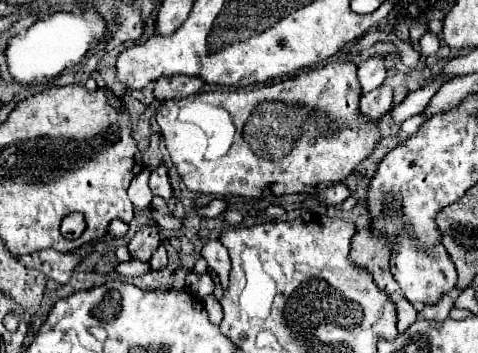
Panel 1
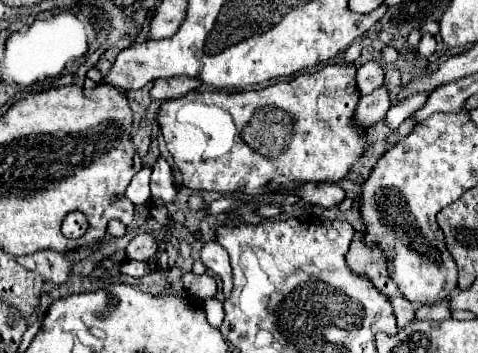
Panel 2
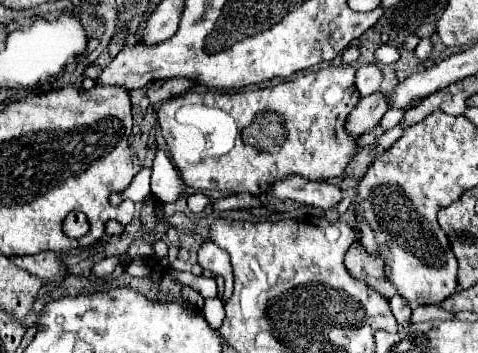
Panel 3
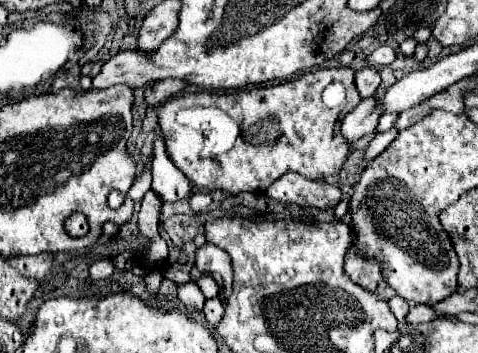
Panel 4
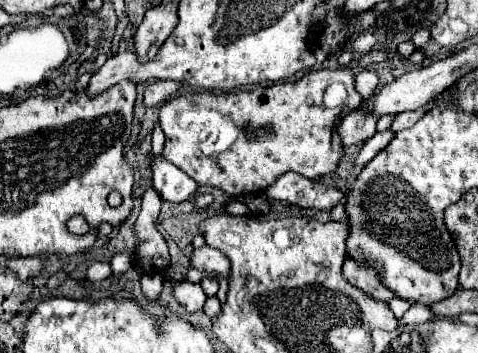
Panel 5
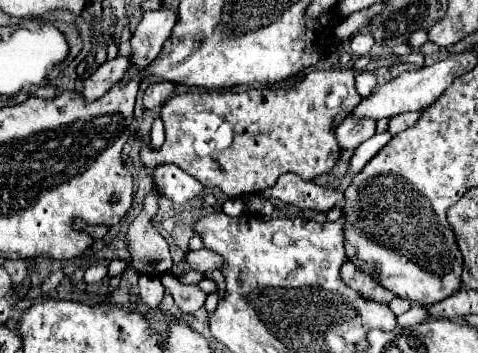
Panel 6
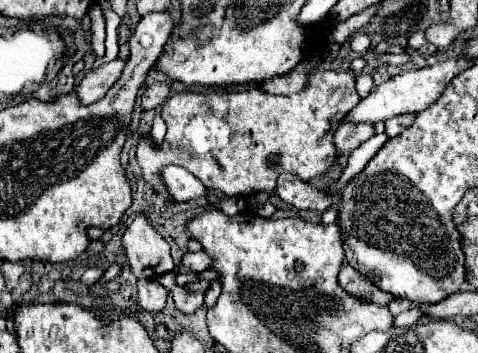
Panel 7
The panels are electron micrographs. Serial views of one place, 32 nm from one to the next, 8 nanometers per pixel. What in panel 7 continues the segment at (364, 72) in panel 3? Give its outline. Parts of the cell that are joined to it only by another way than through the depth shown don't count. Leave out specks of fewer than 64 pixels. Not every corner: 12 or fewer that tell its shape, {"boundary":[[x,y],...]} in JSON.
{"boundary":[[370,74],[356,76],[356,92],[362,98],[374,88]]}

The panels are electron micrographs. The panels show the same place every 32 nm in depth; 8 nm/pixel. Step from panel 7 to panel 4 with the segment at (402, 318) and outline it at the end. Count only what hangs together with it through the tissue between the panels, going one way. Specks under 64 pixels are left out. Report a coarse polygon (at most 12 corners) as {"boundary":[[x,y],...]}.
{"boundary":[[414,306],[406,322],[418,324],[446,318],[432,306]]}

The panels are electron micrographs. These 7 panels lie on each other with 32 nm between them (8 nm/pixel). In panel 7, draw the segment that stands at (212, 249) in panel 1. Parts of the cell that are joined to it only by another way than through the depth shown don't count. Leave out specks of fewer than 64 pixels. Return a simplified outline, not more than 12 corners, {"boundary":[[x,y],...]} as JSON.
{"boundary":[[186,252],[182,264],[192,272],[212,268],[212,258],[200,252]]}

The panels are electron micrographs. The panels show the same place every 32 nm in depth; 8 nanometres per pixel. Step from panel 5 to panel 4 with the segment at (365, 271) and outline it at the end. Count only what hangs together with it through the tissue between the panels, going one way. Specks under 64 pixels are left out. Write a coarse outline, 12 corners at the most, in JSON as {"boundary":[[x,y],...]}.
{"boundary":[[354,248],[346,252],[346,274],[380,298],[396,292],[382,276],[378,260]]}

